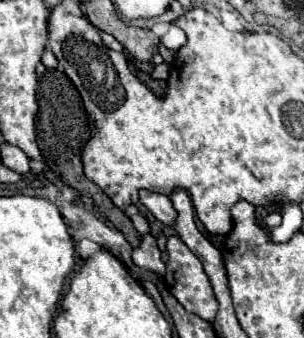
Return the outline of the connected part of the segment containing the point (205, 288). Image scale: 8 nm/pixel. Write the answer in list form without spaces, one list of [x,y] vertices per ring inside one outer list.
[[[169,236],[167,238],[167,256],[165,273],[165,285],[167,290],[179,300],[179,304],[187,310],[197,314],[199,318],[213,322],[215,312],[217,312],[217,298],[213,294],[211,282],[203,270],[201,260],[187,248],[187,244],[183,244],[183,240],[179,240],[179,236]]]

